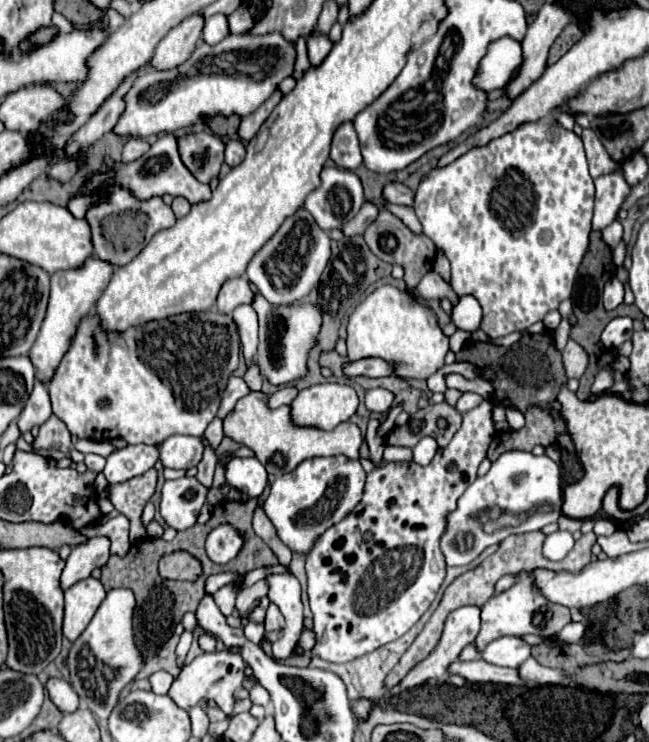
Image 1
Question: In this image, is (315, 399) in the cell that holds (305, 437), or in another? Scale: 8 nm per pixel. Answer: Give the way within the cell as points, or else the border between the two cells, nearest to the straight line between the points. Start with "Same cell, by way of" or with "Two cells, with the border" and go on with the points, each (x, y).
Two cells, with the border (290, 405), (291, 420), (295, 426), (331, 431), (339, 424), (353, 420)

